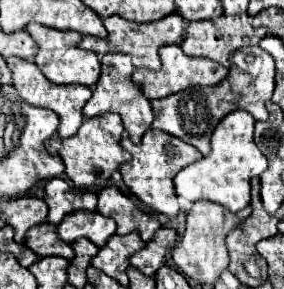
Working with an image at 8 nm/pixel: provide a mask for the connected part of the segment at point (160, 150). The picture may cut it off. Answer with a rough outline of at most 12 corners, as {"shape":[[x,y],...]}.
{"shape":[[162,130],[122,146],[128,190],[144,206],[174,218],[174,176],[200,160],[194,146]]}

